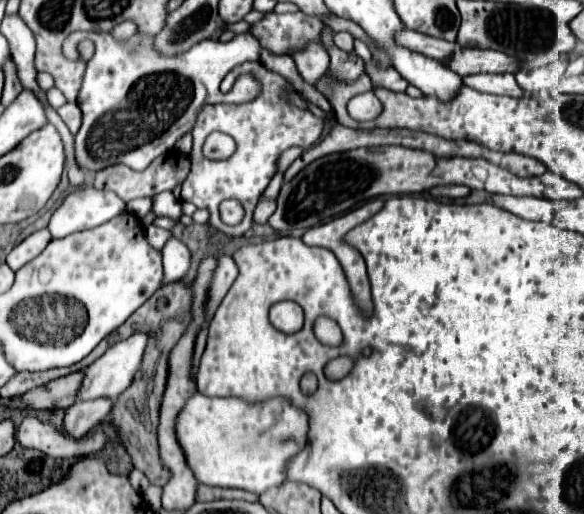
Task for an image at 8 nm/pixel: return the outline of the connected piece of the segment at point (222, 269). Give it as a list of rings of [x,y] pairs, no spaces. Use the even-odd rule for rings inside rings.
[[[220,257],[218,259],[218,269],[216,269],[216,275],[212,279],[212,293],[210,293],[210,299],[208,299],[208,307],[210,307],[210,317],[214,315],[218,303],[224,299],[224,295],[228,293],[230,285],[234,283],[238,275],[238,265],[234,263],[232,257]]]

